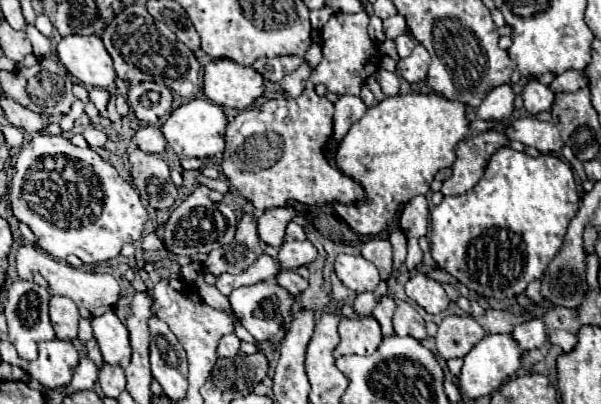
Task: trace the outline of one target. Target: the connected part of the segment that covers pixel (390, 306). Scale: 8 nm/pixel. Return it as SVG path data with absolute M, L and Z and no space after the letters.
M384 295L378 305L374 307L372 315L376 317L376 321L380 323L382 327L382 335L392 335L394 329L392 329L392 315L396 311L396 301L390 297L390 295Z

